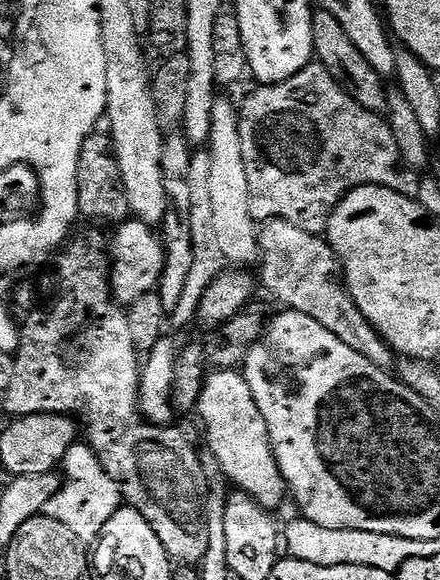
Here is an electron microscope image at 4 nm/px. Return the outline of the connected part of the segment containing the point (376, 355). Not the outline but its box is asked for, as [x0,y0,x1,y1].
[258,219,396,372]

